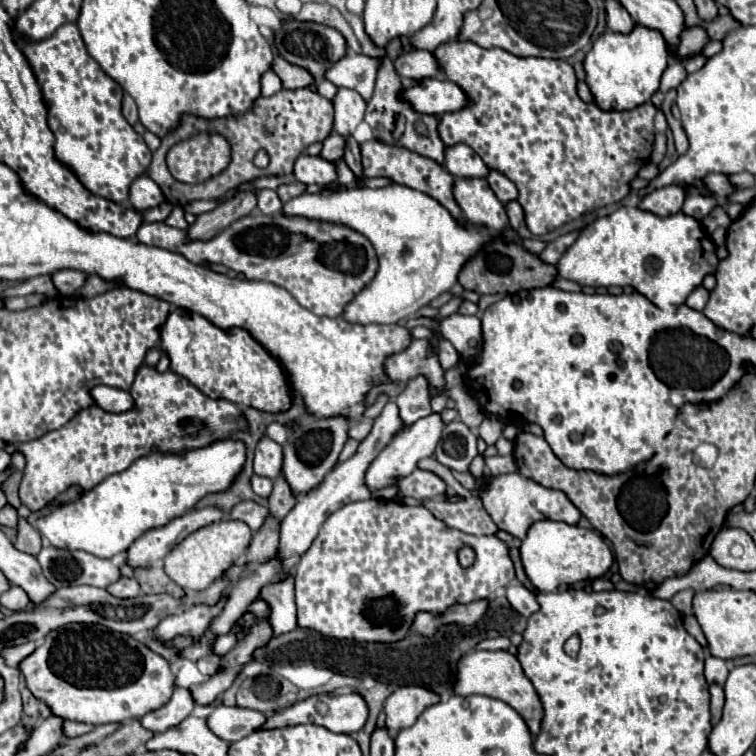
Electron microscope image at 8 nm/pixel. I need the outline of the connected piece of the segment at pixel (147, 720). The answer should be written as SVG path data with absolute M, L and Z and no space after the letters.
M175 687L169 703L165 703L161 709L151 711L145 717L141 717L141 725L145 729L149 729L151 733L163 733L163 731L179 725L185 717L189 717L193 707L195 707L195 703L191 699L191 693L187 689Z

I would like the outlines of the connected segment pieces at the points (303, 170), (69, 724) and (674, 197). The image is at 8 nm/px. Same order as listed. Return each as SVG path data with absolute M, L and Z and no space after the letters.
M299 155L295 161L293 175L305 183L305 185L327 185L337 181L337 171L331 161L325 161L323 157L311 157L311 155Z
M65 721L65 725L63 725L65 737L77 737L77 735L89 733L91 729L93 729L91 725L87 725L87 723L77 723L77 721Z
M669 185L661 189L653 189L639 201L639 209L667 217L673 213L679 213L685 201L685 187L683 185Z

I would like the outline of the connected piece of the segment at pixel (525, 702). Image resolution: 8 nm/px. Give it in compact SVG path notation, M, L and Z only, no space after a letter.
M475 649L467 655L463 655L463 659L459 661L459 667L457 667L455 693L457 695L487 695L487 697L505 701L525 719L531 735L539 735L541 719L543 719L543 707L541 707L539 695L537 695L533 683L523 673L517 657L509 651L479 651L479 649Z

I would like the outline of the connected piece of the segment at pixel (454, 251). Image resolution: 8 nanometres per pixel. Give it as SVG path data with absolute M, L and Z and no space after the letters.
M389 183L379 189L357 185L339 185L337 189L323 187L321 193L303 193L287 201L283 215L339 223L359 231L373 243L379 257L377 275L343 309L343 319L359 325L397 323L399 319L415 317L421 307L453 289L459 267L463 267L463 263L475 255L475 247L491 235L471 223L459 227L439 201L399 183Z

